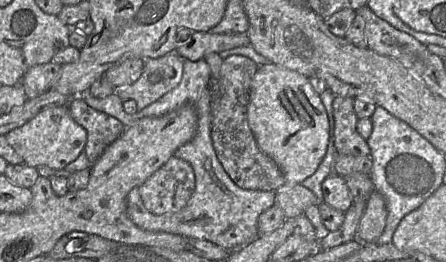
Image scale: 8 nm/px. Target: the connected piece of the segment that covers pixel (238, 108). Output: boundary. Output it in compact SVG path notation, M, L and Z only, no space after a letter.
M231 55L223 60L219 80L210 77L210 134L218 160L238 187L278 191L285 188L284 174L275 161L261 151L248 124L250 88L257 69L258 65L248 57Z

